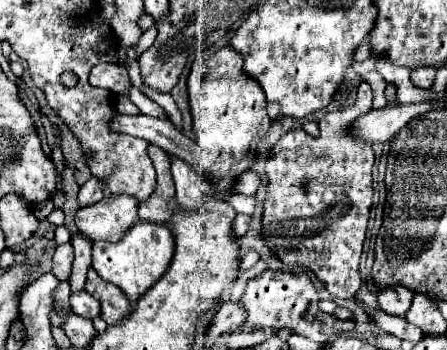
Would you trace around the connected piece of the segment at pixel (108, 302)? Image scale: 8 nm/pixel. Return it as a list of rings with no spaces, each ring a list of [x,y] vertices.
[[[93,267],[87,273],[85,289],[101,303],[101,317],[107,321],[107,325],[119,323],[129,313],[129,309],[131,309],[131,303],[125,297],[125,293],[117,285],[103,281],[93,271]]]

